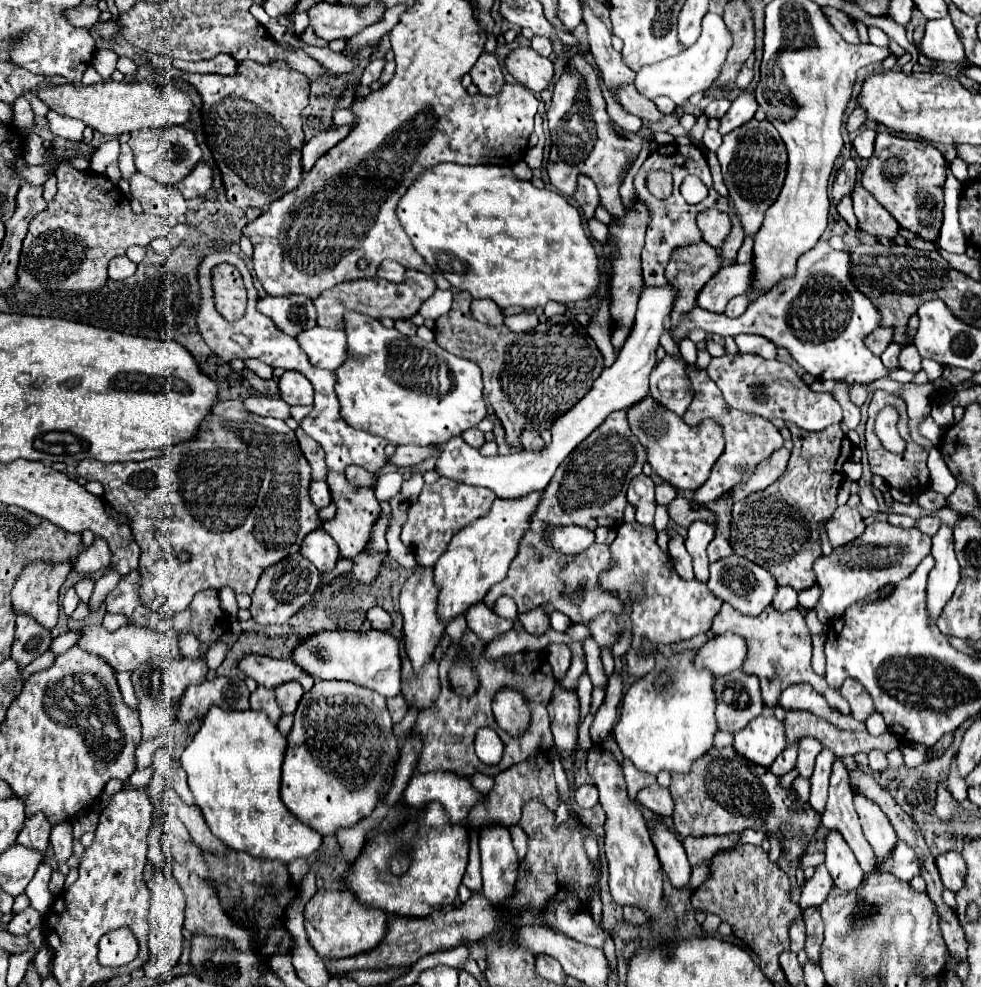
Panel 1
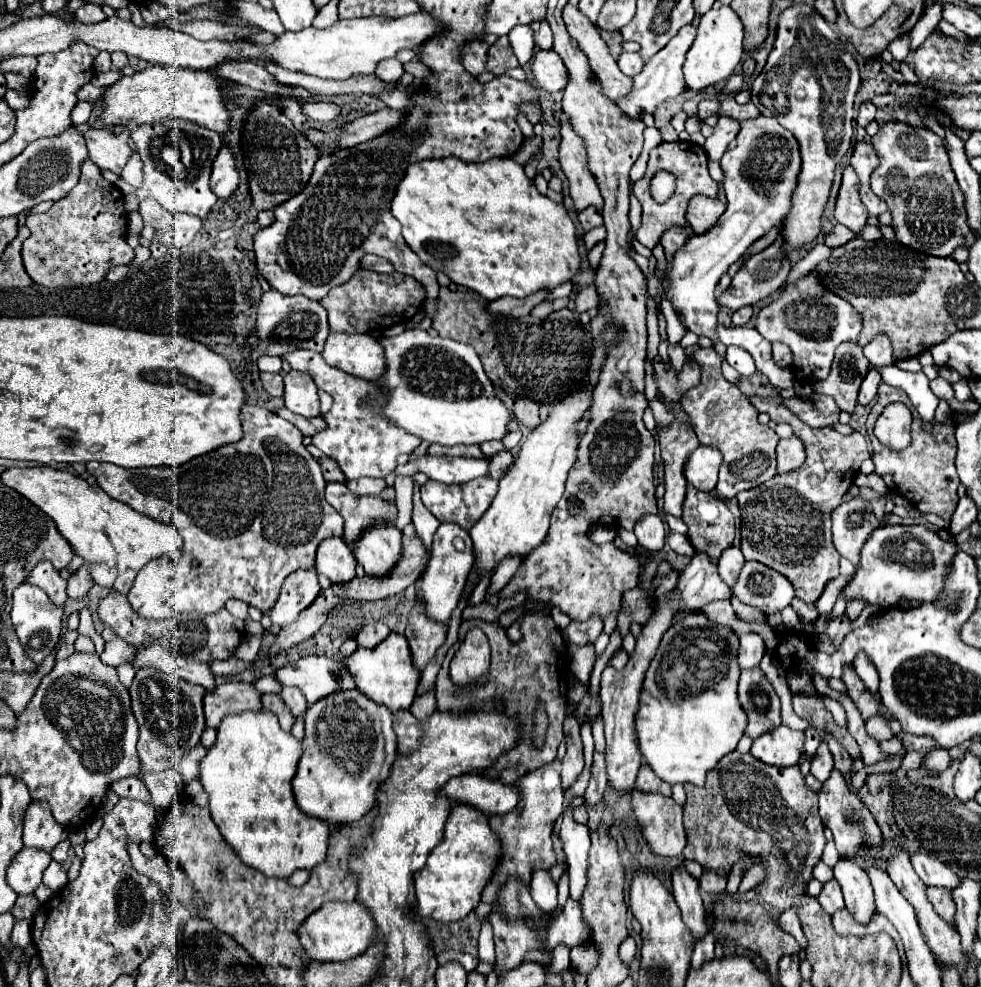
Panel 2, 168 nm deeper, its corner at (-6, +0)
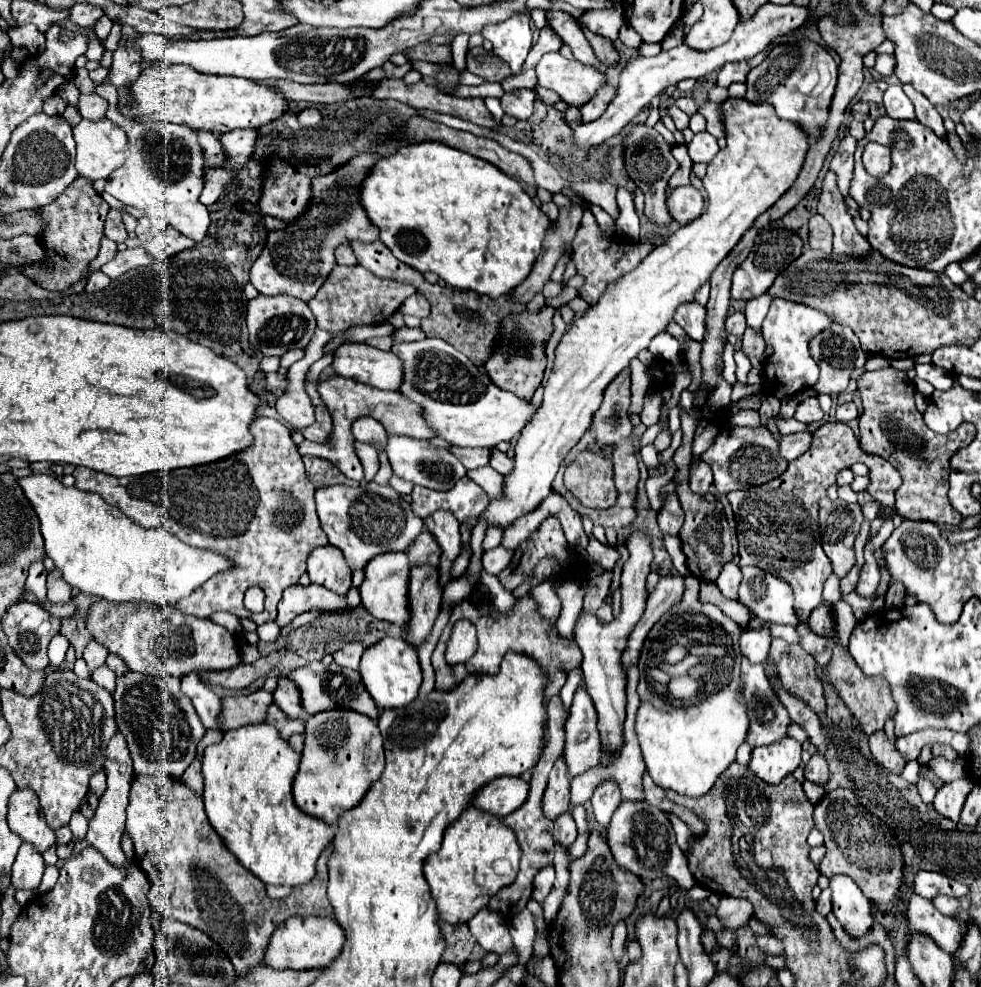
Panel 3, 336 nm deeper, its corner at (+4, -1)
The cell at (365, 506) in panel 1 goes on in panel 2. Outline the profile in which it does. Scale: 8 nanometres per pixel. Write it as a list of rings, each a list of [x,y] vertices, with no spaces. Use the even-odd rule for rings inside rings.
[[[377,520],[365,528],[357,542],[349,544],[355,560],[365,568],[369,576],[387,574],[399,560],[401,554],[401,532],[393,520]]]

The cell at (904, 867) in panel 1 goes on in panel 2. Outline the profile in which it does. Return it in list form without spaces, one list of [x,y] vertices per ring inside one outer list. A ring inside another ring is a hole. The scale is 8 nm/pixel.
[[[911,852],[911,864],[925,886],[943,886],[953,890],[959,884],[959,876],[953,874],[945,862],[941,862],[937,856],[931,856],[929,852]]]

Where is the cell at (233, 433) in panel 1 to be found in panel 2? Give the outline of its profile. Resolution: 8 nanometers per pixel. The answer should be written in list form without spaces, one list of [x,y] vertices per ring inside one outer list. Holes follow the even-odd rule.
[[[245,404],[245,406],[243,406],[243,408],[241,408],[241,424],[243,424],[243,438],[241,438],[241,440],[237,440],[237,442],[235,442],[235,444],[223,444],[223,446],[219,446],[219,448],[215,448],[215,452],[207,452],[207,454],[203,454],[203,456],[199,456],[199,458],[195,458],[195,460],[189,460],[189,462],[187,462],[187,464],[183,464],[183,466],[177,466],[177,468],[155,468],[155,466],[151,466],[151,468],[137,468],[137,470],[133,470],[133,468],[129,468],[129,470],[127,470],[127,468],[121,468],[121,466],[115,466],[115,464],[101,464],[101,462],[89,462],[89,464],[87,464],[87,472],[89,472],[89,474],[91,474],[91,476],[95,476],[95,478],[97,478],[97,484],[99,484],[99,486],[101,486],[101,488],[103,488],[103,490],[105,490],[105,492],[107,492],[107,494],[109,494],[109,496],[111,496],[111,498],[115,498],[115,500],[119,500],[119,502],[125,502],[125,504],[129,504],[129,506],[131,506],[131,508],[135,508],[135,510],[137,510],[137,512],[143,512],[143,514],[147,514],[147,516],[151,516],[151,518],[153,518],[153,520],[157,520],[157,522],[167,522],[167,524],[171,524],[171,526],[175,526],[175,528],[177,528],[177,530],[179,530],[179,532],[181,532],[181,536],[183,536],[183,556],[181,556],[181,560],[179,560],[179,562],[173,562],[173,560],[171,560],[171,558],[169,558],[169,556],[163,556],[163,558],[159,558],[159,560],[151,560],[151,564],[145,564],[145,566],[143,566],[143,568],[141,568],[141,570],[139,570],[139,574],[137,574],[137,578],[135,578],[135,582],[133,582],[133,588],[131,588],[131,590],[129,590],[129,594],[127,594],[127,598],[129,598],[129,602],[131,602],[131,606],[133,606],[133,610],[135,610],[135,612],[137,612],[137,614],[141,614],[141,616],[145,616],[145,618],[153,618],[153,620],[165,620],[165,618],[171,618],[171,616],[177,616],[177,614],[181,614],[181,612],[197,612],[197,614],[213,614],[213,612],[217,612],[217,610],[219,610],[219,608],[223,608],[223,606],[225,606],[225,602],[227,602],[227,600],[229,600],[229,598],[239,598],[239,600],[243,600],[243,602],[247,602],[247,604],[249,604],[249,606],[255,606],[255,608],[259,608],[259,610],[261,610],[261,612],[267,612],[267,610],[269,610],[269,608],[271,608],[271,606],[273,606],[273,602],[275,602],[275,598],[277,598],[277,596],[279,596],[279,590],[281,590],[281,584],[283,584],[283,580],[285,580],[285,578],[287,578],[287,576],[289,576],[289,574],[291,574],[291,572],[293,572],[293,570],[297,570],[297,568],[311,568],[311,566],[313,566],[313,564],[315,564],[315,550],[317,550],[317,546],[319,546],[319,542],[321,542],[321,540],[325,540],[325,538],[331,538],[331,536],[341,536],[341,534],[343,534],[343,516],[339,516],[339,512],[335,512],[335,508],[331,508],[331,504],[327,504],[327,500],[325,500],[325,496],[323,496],[323,490],[325,490],[325,480],[323,480],[323,476],[321,476],[321,468],[319,468],[319,462],[317,462],[317,460],[315,460],[315,458],[313,458],[313,456],[311,456],[311,454],[309,454],[309,452],[307,452],[307,448],[305,448],[305,446],[303,446],[303,434],[301,434],[301,432],[299,432],[299,430],[297,430],[297,428],[295,428],[295,426],[293,426],[293,424],[291,424],[291,422],[287,422],[287,420],[283,420],[283,418],[279,418],[279,416],[277,416],[277,414],[275,414],[275,412],[271,412],[271,410],[267,410],[267,408],[261,408],[261,406],[253,406],[253,404]],[[191,560],[199,560],[199,566],[197,566],[197,572],[195,572],[195,570],[193,570],[193,568],[191,568]]]

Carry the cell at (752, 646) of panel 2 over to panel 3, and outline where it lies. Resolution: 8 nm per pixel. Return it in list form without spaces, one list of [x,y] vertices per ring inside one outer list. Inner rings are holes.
[[[763,625],[763,629],[747,629],[741,635],[739,643],[741,643],[741,653],[751,663],[765,663],[771,645],[771,631],[767,625]]]

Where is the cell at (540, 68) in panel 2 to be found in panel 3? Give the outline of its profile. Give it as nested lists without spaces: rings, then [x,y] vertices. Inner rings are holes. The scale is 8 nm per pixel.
[[[547,53],[537,63],[539,85],[553,89],[561,101],[573,107],[585,105],[595,97],[601,85],[607,85],[607,75],[591,65],[569,61],[561,53]]]

